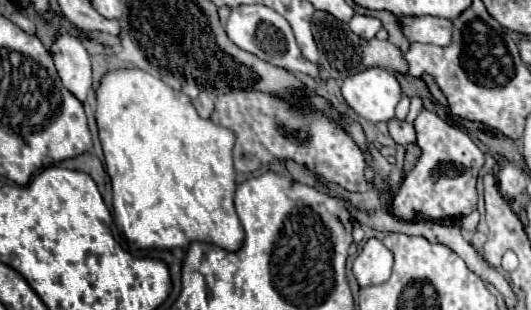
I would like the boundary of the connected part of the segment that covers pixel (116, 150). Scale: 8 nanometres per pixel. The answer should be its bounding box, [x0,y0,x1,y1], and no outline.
[96,70,244,252]

